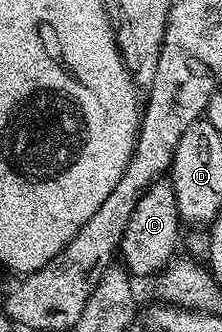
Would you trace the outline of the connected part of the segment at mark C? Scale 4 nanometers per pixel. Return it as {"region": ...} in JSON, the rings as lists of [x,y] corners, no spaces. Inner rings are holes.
{"region":[[[160,177],[156,182],[149,184],[148,190],[142,193],[134,205],[121,238],[118,254],[120,258],[124,257],[122,265],[133,279],[151,279],[173,261],[177,253],[176,241],[180,238],[180,226],[182,227],[182,219],[172,183],[167,177]]]}

